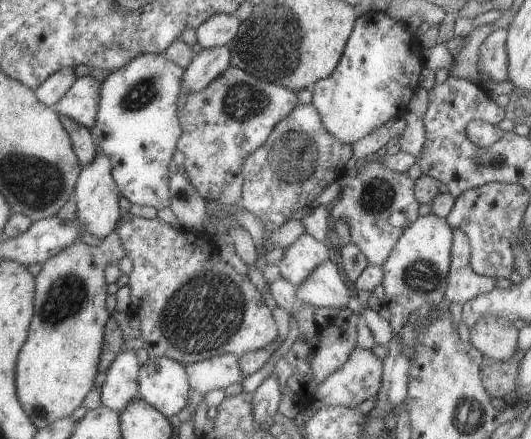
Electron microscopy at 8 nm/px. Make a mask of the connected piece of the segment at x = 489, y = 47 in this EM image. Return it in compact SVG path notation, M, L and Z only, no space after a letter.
M497 28L481 43L478 65L495 81L510 79L508 68L507 41L508 28Z

